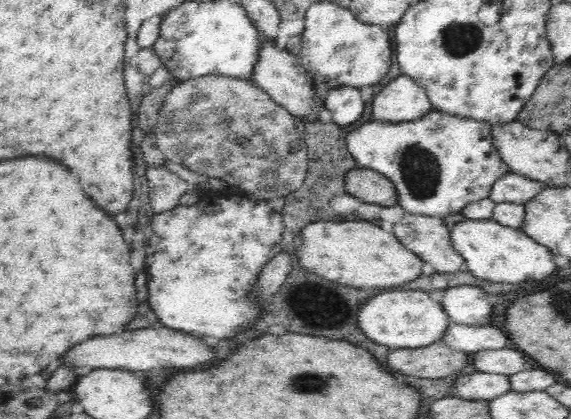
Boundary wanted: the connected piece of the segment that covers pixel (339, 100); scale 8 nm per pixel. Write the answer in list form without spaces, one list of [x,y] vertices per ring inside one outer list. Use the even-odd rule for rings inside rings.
[[[338,86],[322,97],[323,106],[332,114],[332,121],[339,126],[355,122],[364,112],[363,92],[352,86]]]

